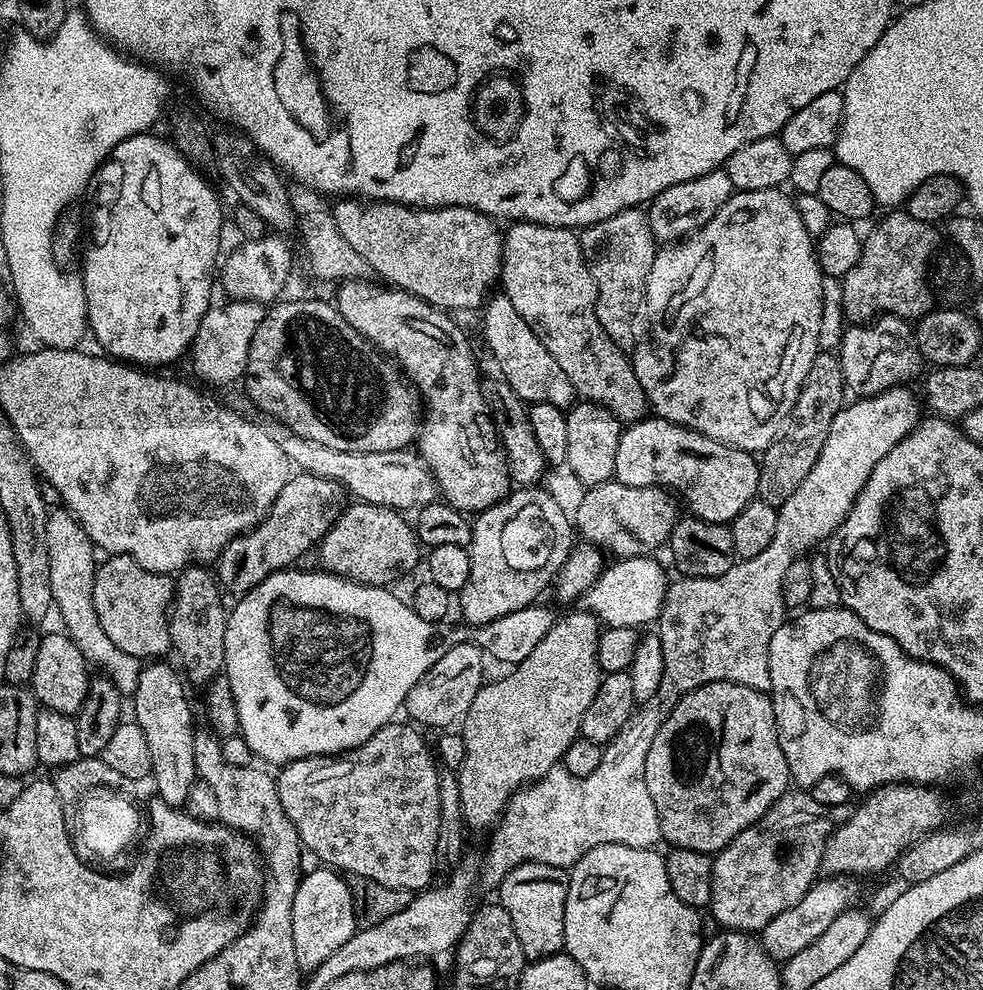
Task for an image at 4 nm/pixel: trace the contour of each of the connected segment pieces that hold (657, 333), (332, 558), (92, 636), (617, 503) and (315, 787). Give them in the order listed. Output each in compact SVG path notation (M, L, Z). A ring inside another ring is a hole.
M780 188L736 192L724 203L722 210L718 210L718 214L714 214L710 222L706 222L706 226L691 238L661 247L657 251L648 275L647 295L651 298L653 296L652 312L656 315L656 321L652 324L652 337L645 344L637 343L630 356L632 369L638 374L638 382L642 382L642 390L646 394L651 411L659 419L680 424L683 428L693 428L695 432L700 432L711 440L729 444L732 448L741 448L743 452L753 454L763 453L764 449L770 446L770 442L774 442L774 434L778 434L786 414L790 414L806 374L821 347L820 323L824 320L824 282L826 276L821 271L814 237L806 230L802 222L802 214L796 209L795 199L791 195L788 197ZM716 284L726 284L724 312L720 316L706 314L704 306L708 306L708 302L702 300L706 296L706 288Z
M352 502L340 513L334 526L325 534L318 545L320 552L319 567L325 572L335 572L337 576L353 580L355 584L391 585L395 576L408 572L416 564L422 545L416 538L416 529L411 523L403 520L401 513L395 508L383 508L380 504Z
M67 510L59 511L53 511L48 518L50 582L52 583L52 599L55 611L58 613L58 616L60 612L61 618L64 619L65 626L63 625L63 627L66 629L67 635L72 637L72 641L78 646L78 650L82 650L82 654L89 665L96 667L97 664L101 668L99 671L109 680L112 680L120 693L135 693L142 667L141 657L131 656L122 650L118 650L118 646L114 646L114 642L110 642L110 638L106 638L106 630L102 630L102 625L98 622L98 614L94 610L94 578L96 577L96 569L98 567L98 559L96 560L96 556L98 557L97 549L86 534L84 527L76 521L75 516Z
M613 478L583 493L580 505L574 512L574 524L585 541L613 552L616 558L652 556L655 548L663 549L678 519L676 504L665 489L626 486Z
M400 723L382 726L362 746L335 758L311 756L283 765L276 776L276 789L286 818L298 830L301 845L320 859L317 861L344 874L362 874L362 878L374 878L382 886L416 894L433 883L432 872L436 868L440 772L429 745L427 748L415 732L417 729L411 723Z

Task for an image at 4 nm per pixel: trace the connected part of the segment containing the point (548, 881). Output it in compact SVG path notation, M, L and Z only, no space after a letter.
M542 862L520 864L504 873L498 885L498 903L510 914L510 922L514 922L514 934L518 934L518 942L522 946L525 961L541 960L547 956L555 956L564 947L564 915L566 914L566 894L568 893L569 873L558 866L550 866Z

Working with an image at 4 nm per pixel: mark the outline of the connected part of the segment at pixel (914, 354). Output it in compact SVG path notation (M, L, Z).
M881 315L867 326L848 327L852 328L845 330L838 355L844 375L844 387L853 397L877 396L887 388L907 385L910 382L907 380L921 375L922 357L916 345L916 333L909 321L897 316Z

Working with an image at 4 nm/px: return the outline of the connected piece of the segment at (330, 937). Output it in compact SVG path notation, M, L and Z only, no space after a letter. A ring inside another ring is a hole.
M316 866L313 872L305 871L292 903L294 922L294 958L298 958L301 973L307 974L322 966L338 946L350 942L358 930L356 907L348 889L347 879L328 866Z

